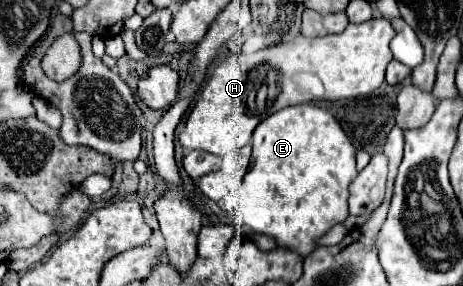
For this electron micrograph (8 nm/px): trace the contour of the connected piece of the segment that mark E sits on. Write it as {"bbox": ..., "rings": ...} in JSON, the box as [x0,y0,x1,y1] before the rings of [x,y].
{"bbox":[223,105,355,257],"rings":[[[293,105],[269,115],[253,131],[251,167],[241,187],[223,203],[231,217],[249,225],[257,233],[275,237],[279,247],[293,249],[305,257],[315,249],[315,241],[327,233],[331,225],[342,223],[349,216],[347,187],[355,175],[355,147],[341,129],[339,121],[327,109],[317,105]]]}

